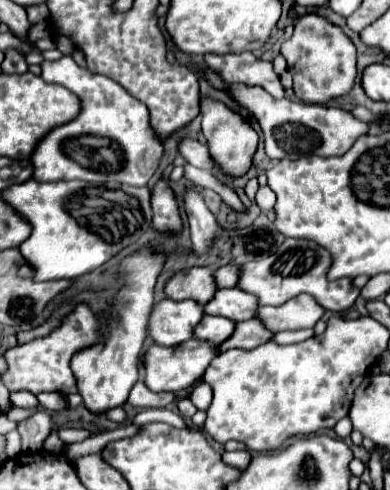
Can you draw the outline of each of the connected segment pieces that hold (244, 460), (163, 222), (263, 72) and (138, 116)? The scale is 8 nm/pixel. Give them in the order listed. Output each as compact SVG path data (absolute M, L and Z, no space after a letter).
M241 450L241 452L225 452L223 454L223 462L227 462L229 466L235 466L239 470L245 470L251 462L251 454L247 450Z
M159 180L153 186L151 206L153 206L153 228L155 230L161 230L161 232L169 232L169 230L177 232L177 230L181 230L179 204L175 202L167 180Z
M251 52L241 54L205 54L203 64L209 70L215 70L225 84L245 84L245 86L261 86L273 98L281 100L285 90L279 82L279 76L273 70L271 62L257 58Z
M65 56L55 62L43 62L41 64L41 78L51 84L61 84L67 90L71 90L79 102L81 110L63 126L55 126L55 130L49 130L45 134L33 154L31 154L31 166L33 166L33 178L39 182L57 182L57 180L85 180L85 182L123 182L129 186L147 186L151 176L157 172L159 162L163 158L163 144L149 122L149 108L127 94L117 82L103 74L93 74L87 68L81 68L73 62L71 56Z

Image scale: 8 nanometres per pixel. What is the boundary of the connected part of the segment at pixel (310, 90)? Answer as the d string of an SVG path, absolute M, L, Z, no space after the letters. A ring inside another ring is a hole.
M305 14L295 24L295 34L281 46L281 54L293 72L295 94L309 104L327 104L351 92L355 82L355 46L333 24L317 14Z

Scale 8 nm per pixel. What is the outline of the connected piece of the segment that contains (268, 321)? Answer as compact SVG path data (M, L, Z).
M299 294L281 306L261 306L257 318L273 332L313 328L323 316L323 308L309 294Z

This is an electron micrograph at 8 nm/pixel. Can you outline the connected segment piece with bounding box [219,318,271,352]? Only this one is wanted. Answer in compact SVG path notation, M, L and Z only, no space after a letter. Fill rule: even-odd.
M251 318L247 322L235 324L235 334L231 334L231 338L227 338L227 342L219 344L219 352L225 352L229 348L251 350L259 344L269 342L269 338L271 338L271 332L257 318Z

